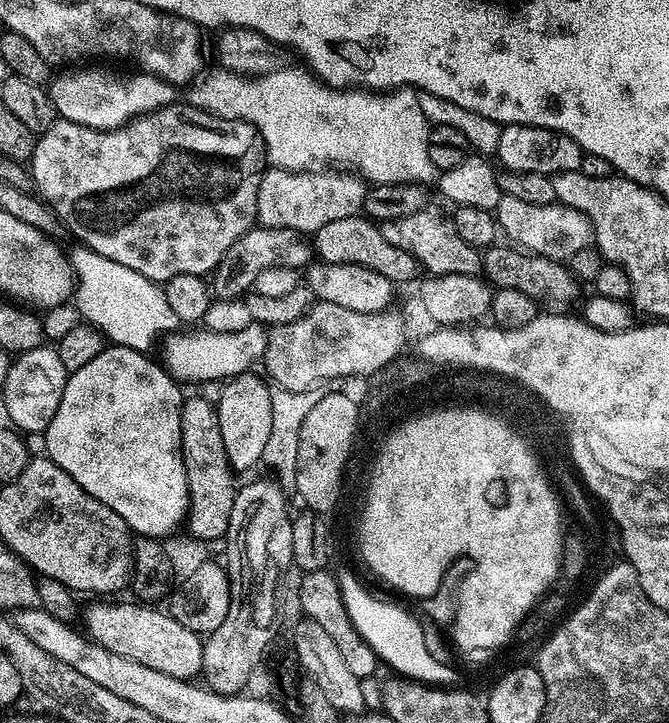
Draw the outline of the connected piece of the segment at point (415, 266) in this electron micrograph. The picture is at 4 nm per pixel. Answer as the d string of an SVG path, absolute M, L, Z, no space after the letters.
M357 214L350 218L337 218L327 226L322 226L322 230L314 234L314 252L326 264L366 266L382 274L382 278L386 278L393 286L408 284L412 279L415 281L422 272L420 262L414 258L414 254L406 250L398 250L398 246L390 246L390 242L382 238L379 223L373 222L364 214Z

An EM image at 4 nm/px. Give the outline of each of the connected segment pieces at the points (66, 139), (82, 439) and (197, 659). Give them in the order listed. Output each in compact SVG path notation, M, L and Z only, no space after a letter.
M173 102L166 105L165 108L155 108L153 112L146 112L135 119L129 120L127 124L121 125L120 128L91 128L90 126L84 126L78 122L70 122L69 120L57 118L45 132L39 133L36 141L36 149L32 151L30 171L32 173L32 182L35 191L38 193L40 199L52 209L52 213L61 220L65 229L67 229L69 233L73 232L73 234L80 239L77 241L79 241L83 247L94 250L98 254L102 254L102 258L110 258L114 262L122 262L122 266L130 266L130 270L138 270L138 274L142 274L142 278L150 278L157 282L167 282L167 280L174 278L178 274L204 276L205 274L211 273L220 265L220 259L226 254L226 250L230 250L230 246L234 246L234 242L238 242L238 238L242 238L242 234L246 234L254 227L257 223L256 203L258 202L258 186L262 182L266 171L266 153L264 150L264 139L260 137L260 131L257 130L253 124L248 124L245 120L227 120L221 116L210 114L201 108L195 108L194 105L187 102Z
M121 344L108 346L98 354L98 358L86 362L86 366L82 366L82 370L71 373L65 382L58 410L55 411L48 428L42 433L46 438L46 446L43 451L48 459L53 460L58 466L62 466L62 470L66 470L66 474L70 474L70 478L74 478L74 482L78 482L78 486L82 486L82 490L86 490L86 494L98 498L98 502L110 506L110 510L114 510L114 514L121 516L133 533L165 538L164 536L170 535L179 524L181 527L185 523L188 514L186 466L180 453L180 407L184 404L186 396L185 393L180 393L181 385L157 361L156 365L150 357L151 355Z
M139 602L131 603L92 604L86 610L84 608L83 627L92 641L106 646L106 650L114 654L122 654L122 658L134 658L134 662L142 662L142 666L150 666L150 670L162 670L162 674L183 680L199 677L204 640L197 633L186 630L186 626L182 626L182 622L175 620L167 611Z

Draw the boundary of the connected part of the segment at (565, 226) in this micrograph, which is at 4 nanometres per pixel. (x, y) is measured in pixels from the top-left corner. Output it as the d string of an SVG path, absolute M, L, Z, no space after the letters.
M501 195L498 206L494 209L499 231L509 236L513 245L534 256L545 256L551 260L567 262L570 254L589 247L593 243L592 223L582 210L574 210L562 203L532 206L521 202L519 198Z

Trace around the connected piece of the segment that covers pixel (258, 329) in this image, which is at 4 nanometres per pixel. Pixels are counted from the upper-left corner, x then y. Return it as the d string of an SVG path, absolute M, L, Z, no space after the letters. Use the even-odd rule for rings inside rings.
M253 323L246 330L238 330L238 334L218 334L207 330L176 330L165 335L164 360L165 369L177 381L184 380L220 380L236 377L249 371L255 362L263 361L266 350L267 336L265 325ZM184 331L184 332L182 332ZM224 376L224 377L223 377Z

